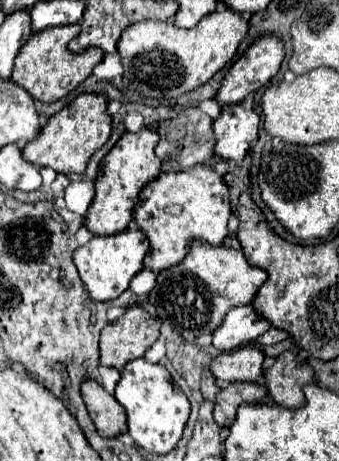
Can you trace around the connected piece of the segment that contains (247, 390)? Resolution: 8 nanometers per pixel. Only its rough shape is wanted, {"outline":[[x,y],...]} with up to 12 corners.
{"outline":[[233,382],[217,394],[215,422],[229,428],[245,402],[267,394],[263,384]]}

